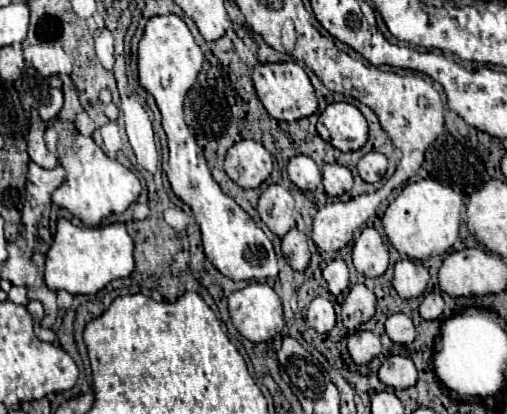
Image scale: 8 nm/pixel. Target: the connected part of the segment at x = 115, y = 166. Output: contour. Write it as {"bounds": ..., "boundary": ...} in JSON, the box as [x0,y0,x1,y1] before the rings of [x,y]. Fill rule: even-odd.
{"bounds":[46,119,142,225],"boundary":[[[56,119],[46,129],[46,145],[56,155],[60,165],[66,169],[66,181],[52,193],[52,201],[58,207],[68,209],[72,215],[80,217],[86,225],[100,225],[114,213],[124,213],[130,203],[134,203],[142,191],[138,177],[118,163],[110,159],[92,137],[84,137],[76,131],[74,123]]]}

